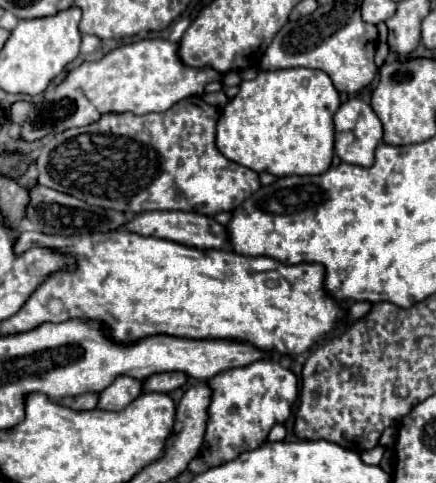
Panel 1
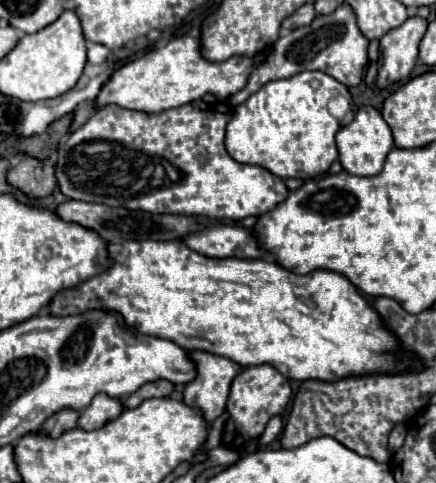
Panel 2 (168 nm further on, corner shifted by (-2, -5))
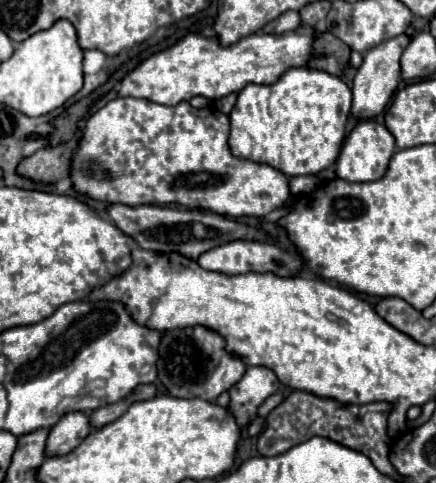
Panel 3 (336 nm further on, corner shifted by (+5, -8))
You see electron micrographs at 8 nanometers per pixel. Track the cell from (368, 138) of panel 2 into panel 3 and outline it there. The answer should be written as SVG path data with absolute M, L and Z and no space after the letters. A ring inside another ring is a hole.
M374 120L360 122L350 132L348 140L342 146L342 152L336 160L336 174L348 182L376 182L386 174L388 162L394 152L396 152L396 140L384 124L378 124Z

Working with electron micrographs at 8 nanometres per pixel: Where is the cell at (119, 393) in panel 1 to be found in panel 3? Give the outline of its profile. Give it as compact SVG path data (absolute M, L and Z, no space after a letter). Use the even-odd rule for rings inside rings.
M68 412L50 428L46 448L44 448L44 456L68 454L88 434L90 434L88 414L84 414L84 412Z

